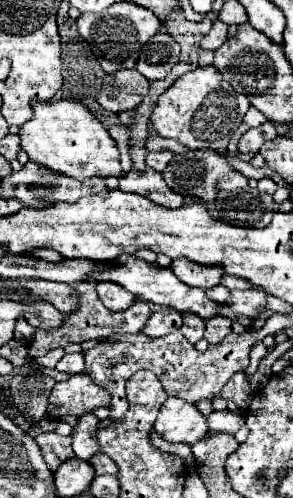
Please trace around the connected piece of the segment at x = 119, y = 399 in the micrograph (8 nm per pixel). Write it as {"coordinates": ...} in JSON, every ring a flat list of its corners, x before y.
{"coordinates":[[176,329,166,337,158,337,158,339,150,339,144,333,136,333,136,335,118,335,118,337,110,337,110,341,106,343,98,343,96,347,84,351,84,363,86,363,86,373,94,379,96,385,104,387,110,395,112,395,112,419,120,419,126,409,128,409,128,401,126,401,126,381,128,377,138,371,138,369,150,369,156,373,156,377,160,379,164,391,168,395,180,397,192,405,196,405,198,401,206,399,206,397,214,397,220,393,220,389,228,383,228,379,234,373,246,371,246,367,250,365,248,353,250,347,256,341,262,341,266,337,266,333,260,331,246,331,242,335,230,333,228,337,238,337,234,341,220,341,218,345,210,345,208,351,198,353,194,349,194,345,190,345,186,341,186,337,182,337,182,331]]}

